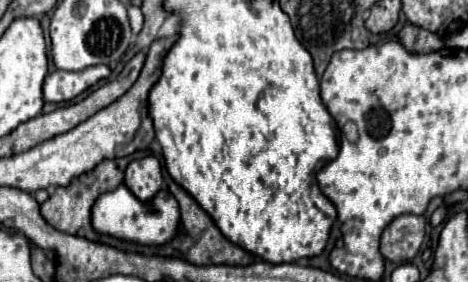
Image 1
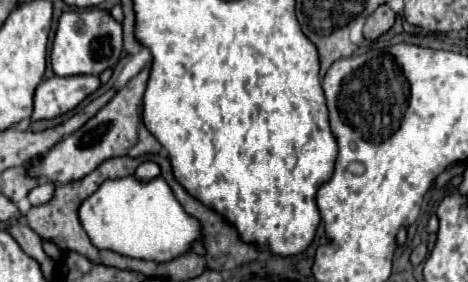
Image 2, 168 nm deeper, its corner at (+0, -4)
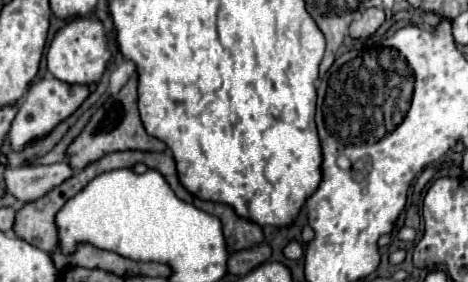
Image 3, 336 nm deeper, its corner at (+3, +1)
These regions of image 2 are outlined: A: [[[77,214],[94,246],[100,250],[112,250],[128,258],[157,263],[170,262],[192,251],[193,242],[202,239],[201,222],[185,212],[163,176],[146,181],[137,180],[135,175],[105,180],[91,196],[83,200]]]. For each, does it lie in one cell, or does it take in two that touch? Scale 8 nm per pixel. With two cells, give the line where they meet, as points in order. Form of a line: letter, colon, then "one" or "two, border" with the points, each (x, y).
A: one

